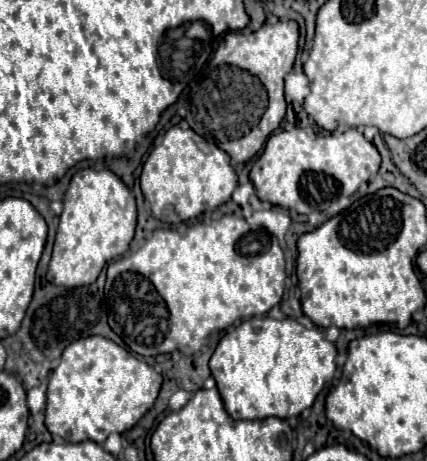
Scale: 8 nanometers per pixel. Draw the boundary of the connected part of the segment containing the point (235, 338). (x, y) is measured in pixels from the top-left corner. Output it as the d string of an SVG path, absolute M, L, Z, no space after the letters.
M250 318L242 326L224 334L210 358L210 370L220 390L222 402L234 420L264 420L270 416L286 420L290 416L298 416L306 408L312 408L318 394L334 378L336 346L326 340L326 334L322 330L304 328L292 318Z

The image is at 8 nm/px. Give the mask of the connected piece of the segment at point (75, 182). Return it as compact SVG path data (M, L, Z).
M78 170L64 194L64 210L46 280L64 288L96 282L106 262L128 250L136 232L136 218L134 194L112 172Z

